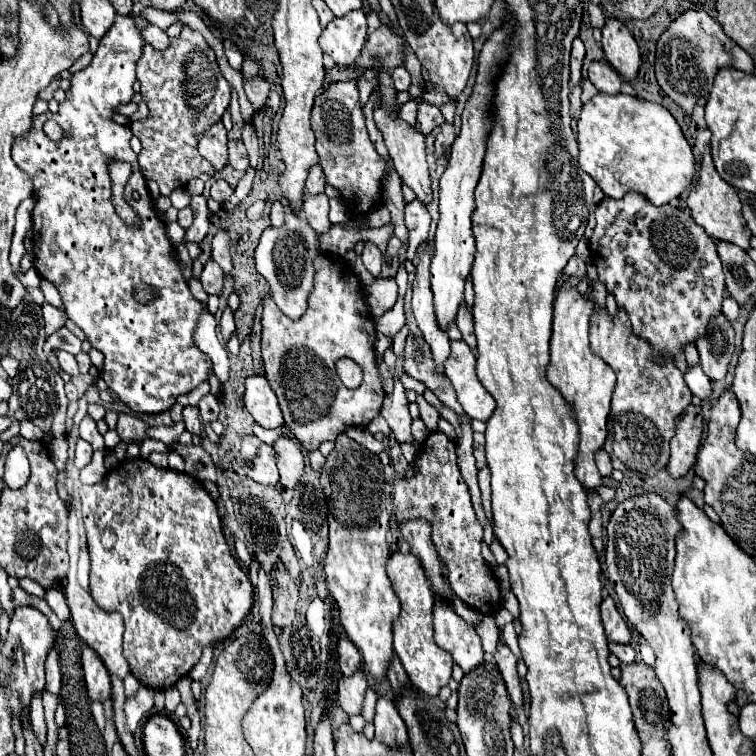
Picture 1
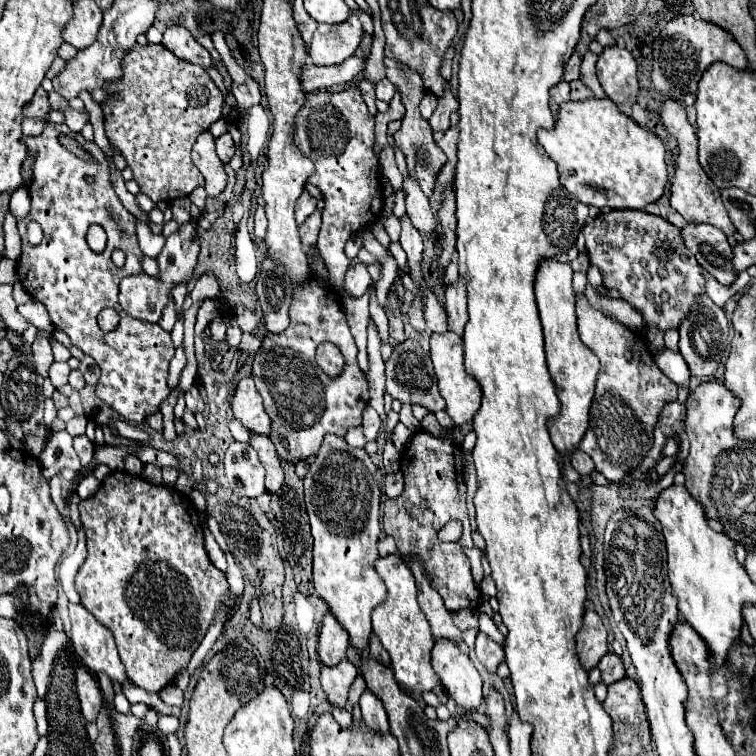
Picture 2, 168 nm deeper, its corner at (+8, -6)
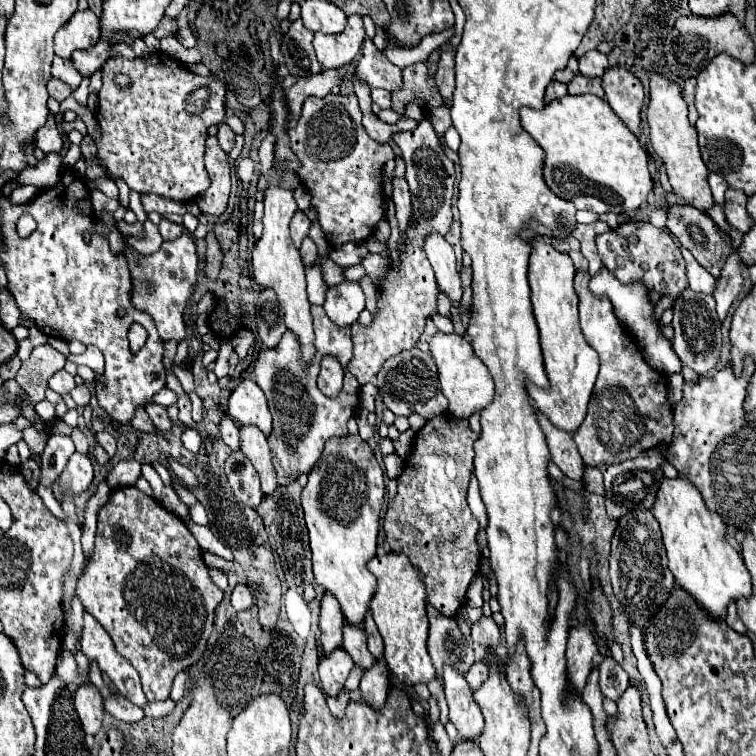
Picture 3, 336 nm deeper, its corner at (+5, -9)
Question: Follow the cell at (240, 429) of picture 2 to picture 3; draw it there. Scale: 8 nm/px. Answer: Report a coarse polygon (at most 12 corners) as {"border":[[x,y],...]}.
{"border":[[230,417],[220,421],[220,437],[238,449],[238,427]]}

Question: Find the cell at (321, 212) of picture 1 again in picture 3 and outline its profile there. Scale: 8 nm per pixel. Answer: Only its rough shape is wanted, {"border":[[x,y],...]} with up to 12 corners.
{"border":[[310,237],[302,241],[300,257],[306,267],[318,263],[318,249]]}

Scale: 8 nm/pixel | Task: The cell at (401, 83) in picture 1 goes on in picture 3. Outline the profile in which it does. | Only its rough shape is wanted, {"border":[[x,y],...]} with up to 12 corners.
{"border":[[372,89],[370,97],[380,109],[390,109],[390,91]]}

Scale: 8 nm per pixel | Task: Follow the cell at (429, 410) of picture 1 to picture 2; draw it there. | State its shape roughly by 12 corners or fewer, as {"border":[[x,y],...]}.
{"border":[[403,404],[399,420],[417,432],[421,422],[413,416],[411,406]]}

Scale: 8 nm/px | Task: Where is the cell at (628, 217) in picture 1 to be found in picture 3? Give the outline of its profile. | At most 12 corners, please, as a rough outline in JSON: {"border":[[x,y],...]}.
{"border":[[642,221],[598,235],[604,267],[676,297],[688,287],[682,253]]}

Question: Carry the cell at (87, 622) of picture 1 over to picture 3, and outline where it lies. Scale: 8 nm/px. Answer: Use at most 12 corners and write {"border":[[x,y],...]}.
{"border":[[84,613],[80,645],[120,695],[146,705],[138,671],[110,635]]}

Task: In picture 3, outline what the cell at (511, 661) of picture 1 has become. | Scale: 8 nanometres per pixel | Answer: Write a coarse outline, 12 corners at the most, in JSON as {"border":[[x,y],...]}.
{"border":[[492,617],[472,625],[472,639],[482,645],[500,643],[500,627]]}

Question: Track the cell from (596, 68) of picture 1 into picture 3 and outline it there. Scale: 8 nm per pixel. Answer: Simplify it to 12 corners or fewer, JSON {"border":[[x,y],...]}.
{"border":[[600,51],[580,57],[580,73],[602,77],[608,59]]}

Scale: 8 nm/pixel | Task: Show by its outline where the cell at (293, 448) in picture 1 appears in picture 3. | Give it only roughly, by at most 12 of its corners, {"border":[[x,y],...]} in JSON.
{"border":[[240,425],[240,451],[258,469],[262,493],[278,487],[268,441]]}

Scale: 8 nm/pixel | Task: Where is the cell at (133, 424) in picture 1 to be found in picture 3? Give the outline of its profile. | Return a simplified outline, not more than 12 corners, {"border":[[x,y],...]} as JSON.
{"border":[[106,431],[96,433],[98,443],[110,457],[116,453],[116,439]]}

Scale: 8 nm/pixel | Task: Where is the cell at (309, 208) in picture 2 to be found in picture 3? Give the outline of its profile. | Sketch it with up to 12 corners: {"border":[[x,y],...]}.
{"border":[[302,211],[290,221],[290,237],[296,247],[308,235],[310,219]]}

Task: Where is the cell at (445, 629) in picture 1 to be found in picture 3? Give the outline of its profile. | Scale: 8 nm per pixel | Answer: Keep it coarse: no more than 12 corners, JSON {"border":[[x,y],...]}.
{"border":[[444,669],[444,691],[464,741],[482,733],[474,705],[464,675]]}

